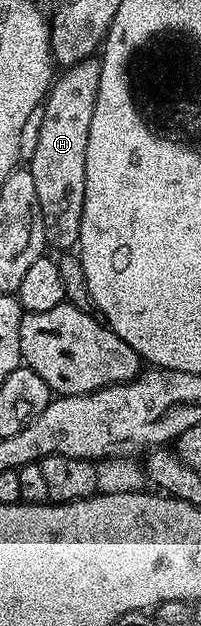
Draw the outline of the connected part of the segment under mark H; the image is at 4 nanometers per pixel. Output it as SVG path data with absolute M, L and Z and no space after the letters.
M89 58L69 64L64 72L53 79L42 105L42 130L38 130L38 150L34 150L30 171L34 178L34 191L38 194L38 206L44 219L44 238L49 245L60 250L77 247L82 230L82 210L86 198L86 142L90 138L90 121L94 119L94 102L98 102L98 82L102 82L102 66L99 59Z

